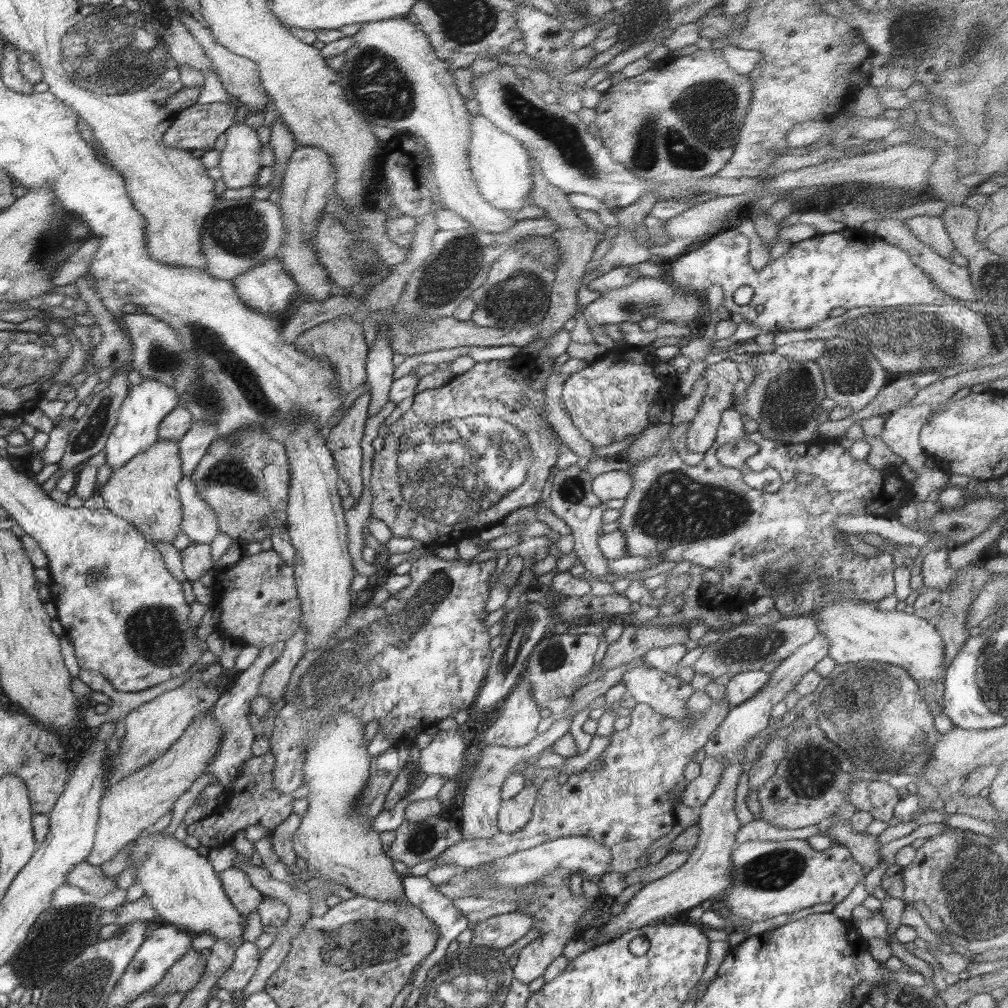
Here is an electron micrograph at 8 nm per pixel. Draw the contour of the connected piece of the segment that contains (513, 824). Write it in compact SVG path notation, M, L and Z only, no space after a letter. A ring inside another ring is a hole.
M538 784L525 785L514 798L504 800L497 814L499 830L509 835L522 830L533 816L534 800L537 800L538 792Z

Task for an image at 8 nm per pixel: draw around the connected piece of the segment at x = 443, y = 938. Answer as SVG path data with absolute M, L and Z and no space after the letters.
M408 875L403 878L404 896L410 901L416 908L419 908L436 926L438 926L438 938L434 950L426 956L425 962L417 970L418 977L414 977L412 986L414 984L422 984L424 982L424 968L426 966L434 966L438 964L439 960L442 960L443 956L446 956L446 948L450 946L452 940L456 940L462 932L468 930L469 920L464 916L453 903L453 899L443 895L438 890L438 887L434 885L427 877L424 876L412 876Z

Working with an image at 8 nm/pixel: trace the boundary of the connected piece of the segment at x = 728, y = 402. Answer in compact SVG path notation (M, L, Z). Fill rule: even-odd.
M724 359L716 364L709 364L703 372L704 380L706 380L706 390L699 404L699 411L691 421L691 425L685 435L685 450L688 452L696 452L702 456L715 443L715 434L725 410L732 408L734 396L734 384L740 380L740 371L738 365L730 359Z

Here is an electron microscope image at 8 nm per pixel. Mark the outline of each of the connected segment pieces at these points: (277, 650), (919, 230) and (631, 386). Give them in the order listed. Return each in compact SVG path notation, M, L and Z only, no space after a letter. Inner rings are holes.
M282 641L260 649L259 658L248 670L234 674L231 686L220 696L220 700L212 708L213 718L217 720L218 726L222 728L224 736L222 736L221 746L218 747L217 754L213 756L213 760L211 760L205 773L217 776L219 784L224 788L234 783L234 778L239 775L242 765L254 756L252 743L256 736L254 735L254 730L247 725L246 717L250 703L261 693L262 678L265 676L266 671L272 667L272 664L276 663L276 659L282 655L284 646L285 641Z
M916 216L904 220L908 230L916 236L919 242L926 244L932 248L932 251L942 256L944 259L950 257L950 253L954 253L954 244L947 234L941 217L932 216Z
M633 345L616 347L584 370L571 374L564 382L560 401L572 424L594 447L608 446L624 439L632 444L638 434L650 425L648 411L652 402L658 399L677 402L680 393L676 377L654 373L653 359L639 353Z

